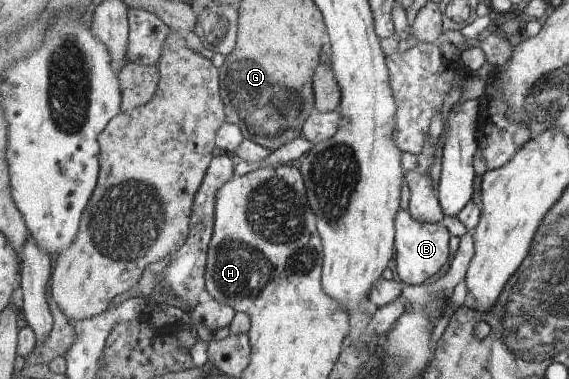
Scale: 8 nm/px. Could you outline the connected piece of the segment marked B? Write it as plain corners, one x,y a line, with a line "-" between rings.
408,209
401,210
395,218
396,271
406,285
421,285
433,277
449,261
451,232
443,224
419,223

